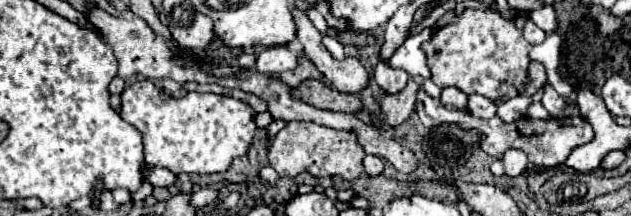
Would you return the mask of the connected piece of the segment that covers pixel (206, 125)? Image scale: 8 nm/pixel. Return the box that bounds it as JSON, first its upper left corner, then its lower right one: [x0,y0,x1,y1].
[120,81,256,173]

